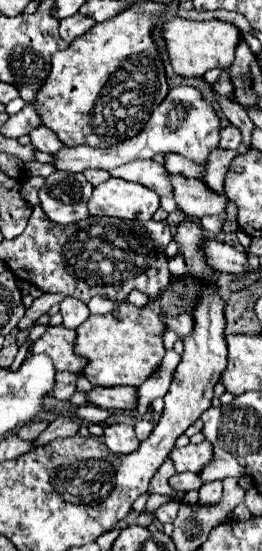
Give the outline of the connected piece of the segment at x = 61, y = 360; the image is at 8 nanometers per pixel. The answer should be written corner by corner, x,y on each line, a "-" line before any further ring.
48,326
48,330
32,344
32,352
46,352
56,370
70,370
78,372
86,366
86,358
78,356
74,352
74,340
76,340
76,330
68,330
66,326

